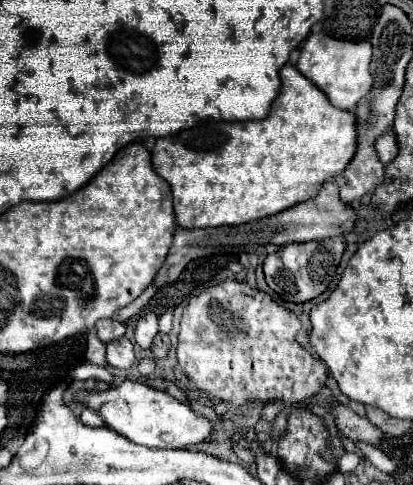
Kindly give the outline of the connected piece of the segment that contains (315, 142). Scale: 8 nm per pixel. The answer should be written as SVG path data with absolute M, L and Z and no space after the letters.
M286 64L282 70L280 70L280 80L282 80L282 86L280 86L280 92L274 100L274 104L270 106L270 114L264 118L264 120L248 120L248 122L208 122L204 124L202 128L190 128L186 132L186 136L182 136L180 140L176 138L158 138L156 140L156 146L152 150L152 168L158 176L162 176L168 184L170 184L170 190L172 190L172 196L174 196L174 214L176 214L176 224L184 230L194 230L194 228L210 228L210 226L230 226L230 224L244 224L244 222L252 222L252 220L258 220L258 218L266 218L270 214L278 214L302 200L310 200L314 198L322 184L334 176L338 176L346 166L348 162L352 160L354 152L356 152L356 118L354 114L346 112L346 110L340 110L340 108L334 108L330 102L326 102L326 96L322 92L318 92L318 88L314 88L314 84L304 78L292 64Z

